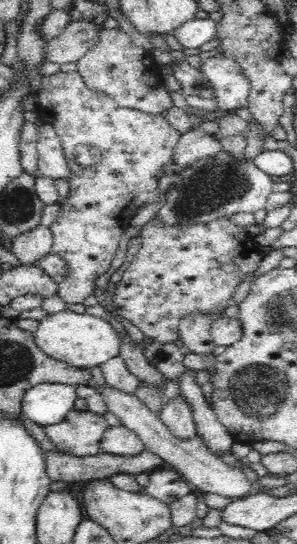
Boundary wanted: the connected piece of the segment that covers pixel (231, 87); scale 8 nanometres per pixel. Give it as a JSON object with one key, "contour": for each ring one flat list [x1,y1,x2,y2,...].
{"contour":[[221,53,201,62,199,71,215,87,216,106,221,110,236,110,247,107,249,77,243,75,233,55]]}

